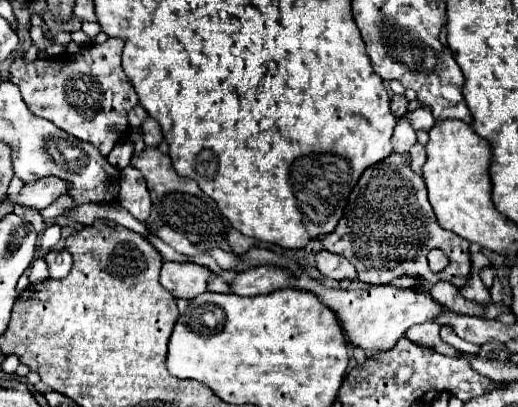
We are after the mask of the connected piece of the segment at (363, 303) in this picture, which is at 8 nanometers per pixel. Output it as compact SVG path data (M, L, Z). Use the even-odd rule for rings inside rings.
M267 249L247 251L245 255L241 255L241 261L233 271L245 271L249 267L261 267L261 265L287 269L295 277L291 287L301 291L311 291L323 305L327 305L339 319L339 325L343 327L347 341L355 347L361 347L365 351L365 357L373 357L375 353L389 351L411 325L431 321L435 315L439 315L441 309L445 309L443 305L435 303L427 293L415 291L415 289L395 289L391 285L381 285L381 287L367 287L367 289L355 289L355 291L341 291L341 289L325 287L317 283L313 277L309 277L295 261Z

